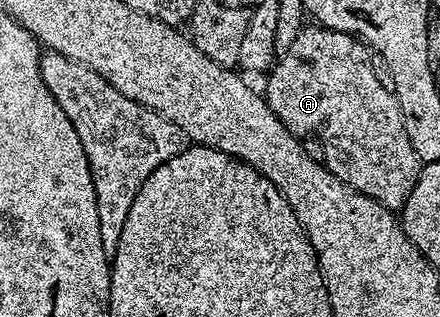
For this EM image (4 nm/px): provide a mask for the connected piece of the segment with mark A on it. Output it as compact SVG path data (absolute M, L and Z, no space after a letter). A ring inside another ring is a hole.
M317 24L309 25L291 40L286 55L283 58L281 55L269 71L264 89L266 102L294 134L315 134L322 141L322 150L326 153L324 164L341 182L384 204L389 210L401 211L424 163L412 148L412 140L408 140L400 100L394 91L394 81L386 61L353 34L336 32Z

